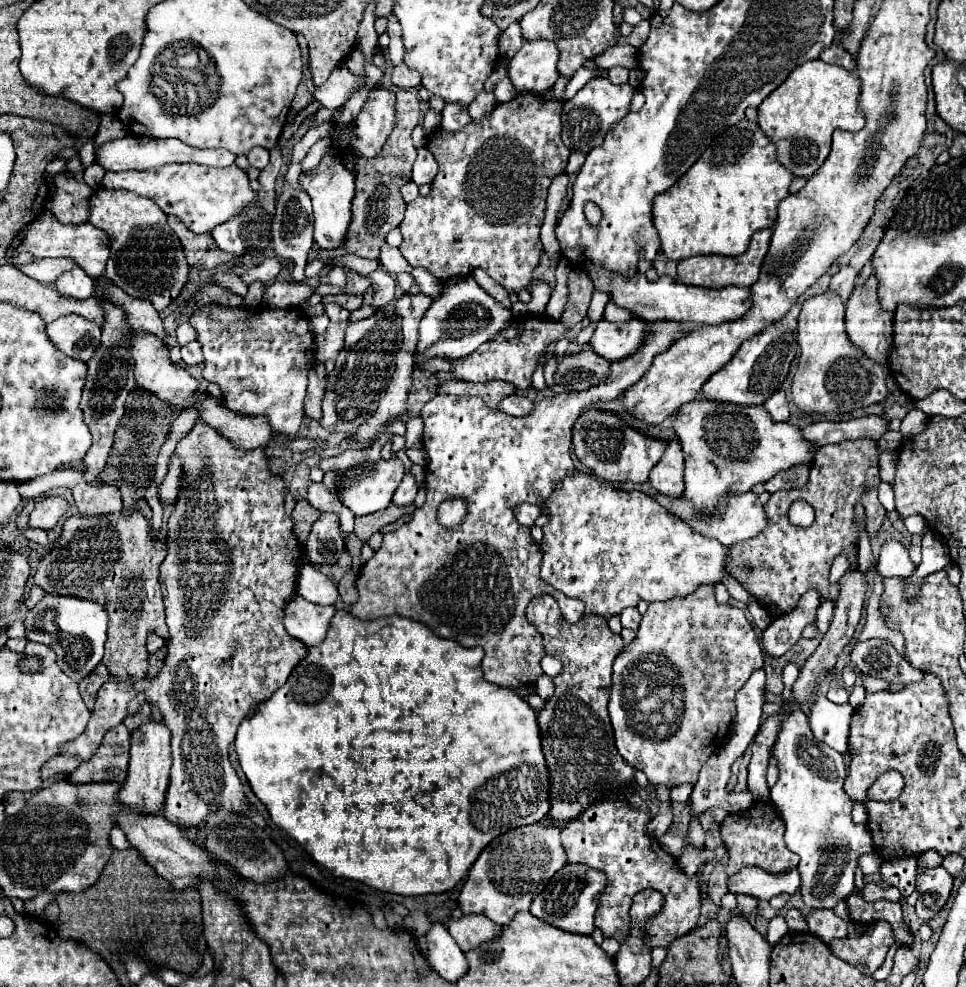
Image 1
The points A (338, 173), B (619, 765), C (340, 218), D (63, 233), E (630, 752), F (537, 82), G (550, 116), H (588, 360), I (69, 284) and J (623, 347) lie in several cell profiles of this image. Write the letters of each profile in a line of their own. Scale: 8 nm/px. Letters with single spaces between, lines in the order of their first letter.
A C
B
D
E
F
G
H
I
J

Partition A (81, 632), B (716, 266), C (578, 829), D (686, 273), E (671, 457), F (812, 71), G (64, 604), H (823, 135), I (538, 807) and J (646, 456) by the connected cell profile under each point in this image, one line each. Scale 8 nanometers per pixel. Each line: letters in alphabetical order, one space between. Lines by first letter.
A G
B D
C
E
F H
I
J

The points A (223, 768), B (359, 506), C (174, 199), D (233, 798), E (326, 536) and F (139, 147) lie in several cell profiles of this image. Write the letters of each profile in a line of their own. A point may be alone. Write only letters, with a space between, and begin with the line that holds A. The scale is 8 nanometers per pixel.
A D
B
C
E
F

